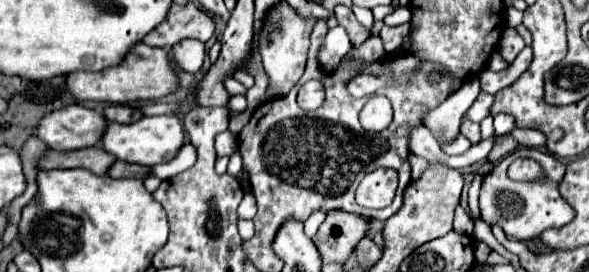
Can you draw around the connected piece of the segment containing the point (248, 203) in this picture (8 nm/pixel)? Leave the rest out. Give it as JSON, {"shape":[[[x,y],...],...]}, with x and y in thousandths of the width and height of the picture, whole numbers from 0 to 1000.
{"shape":[[[419,706],[416,728],[413,728],[413,743],[409,743],[409,757],[406,757],[406,801],[419,801],[419,809],[426,809],[426,801],[433,794],[433,779],[436,779],[433,721],[430,721],[430,706]]]}

